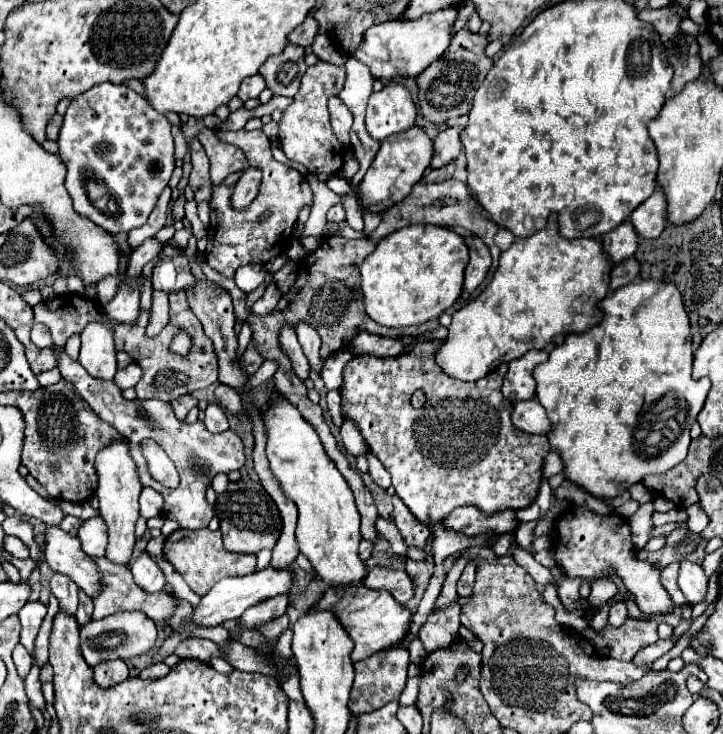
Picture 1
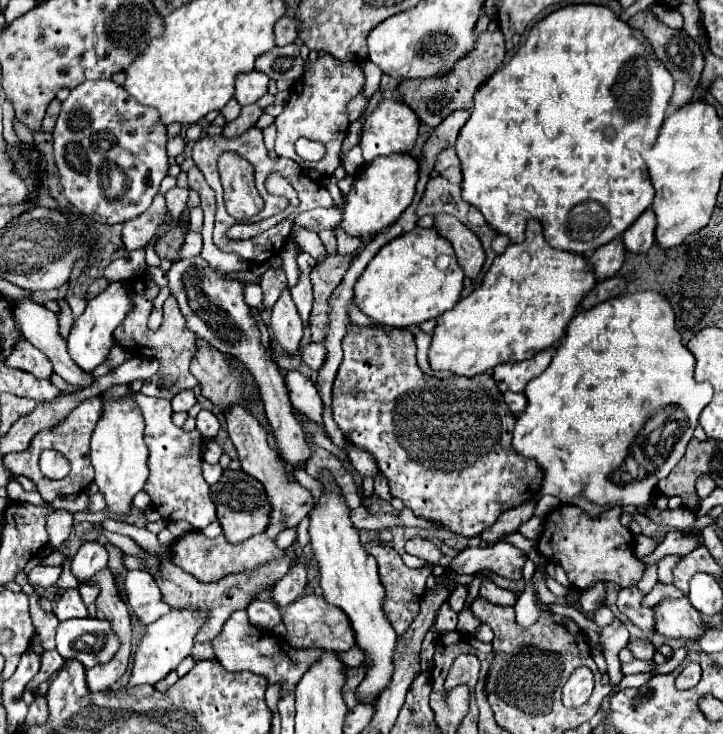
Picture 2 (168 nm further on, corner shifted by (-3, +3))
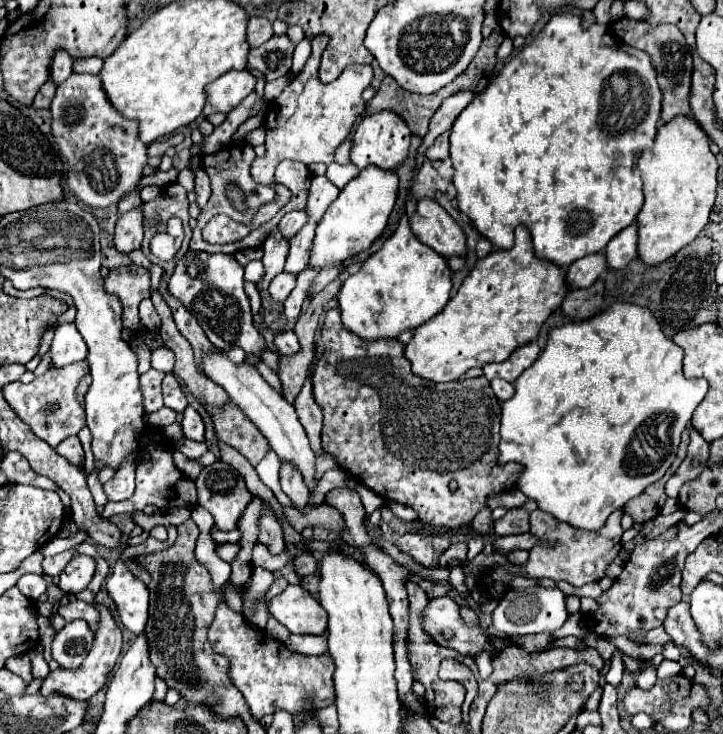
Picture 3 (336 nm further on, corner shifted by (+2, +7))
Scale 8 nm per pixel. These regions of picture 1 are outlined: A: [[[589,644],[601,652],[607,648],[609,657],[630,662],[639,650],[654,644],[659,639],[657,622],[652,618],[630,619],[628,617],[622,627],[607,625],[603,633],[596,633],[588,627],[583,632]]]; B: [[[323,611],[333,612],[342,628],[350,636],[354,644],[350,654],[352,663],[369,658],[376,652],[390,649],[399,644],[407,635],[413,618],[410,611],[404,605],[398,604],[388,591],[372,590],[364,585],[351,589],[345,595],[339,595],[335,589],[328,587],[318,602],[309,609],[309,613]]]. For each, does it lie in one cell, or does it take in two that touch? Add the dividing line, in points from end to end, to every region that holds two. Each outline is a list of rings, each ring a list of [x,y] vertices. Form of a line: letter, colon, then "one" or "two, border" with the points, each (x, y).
A: one
B: one

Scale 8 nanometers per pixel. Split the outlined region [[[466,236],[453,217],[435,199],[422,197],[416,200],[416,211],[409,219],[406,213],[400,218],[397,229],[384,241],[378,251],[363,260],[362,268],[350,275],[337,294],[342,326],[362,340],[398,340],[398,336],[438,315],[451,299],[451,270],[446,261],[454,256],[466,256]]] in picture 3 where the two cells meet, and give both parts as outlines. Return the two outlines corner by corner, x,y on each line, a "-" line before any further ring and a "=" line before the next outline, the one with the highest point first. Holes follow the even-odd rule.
435,199
416,200
416,211
409,219
411,233
420,243
444,258
466,256
466,236
453,217
=
406,213
397,229
378,251
363,260
362,268
350,275
337,294
342,326
362,340
398,340
398,336
438,315
451,299
449,264
434,249
418,241
411,233

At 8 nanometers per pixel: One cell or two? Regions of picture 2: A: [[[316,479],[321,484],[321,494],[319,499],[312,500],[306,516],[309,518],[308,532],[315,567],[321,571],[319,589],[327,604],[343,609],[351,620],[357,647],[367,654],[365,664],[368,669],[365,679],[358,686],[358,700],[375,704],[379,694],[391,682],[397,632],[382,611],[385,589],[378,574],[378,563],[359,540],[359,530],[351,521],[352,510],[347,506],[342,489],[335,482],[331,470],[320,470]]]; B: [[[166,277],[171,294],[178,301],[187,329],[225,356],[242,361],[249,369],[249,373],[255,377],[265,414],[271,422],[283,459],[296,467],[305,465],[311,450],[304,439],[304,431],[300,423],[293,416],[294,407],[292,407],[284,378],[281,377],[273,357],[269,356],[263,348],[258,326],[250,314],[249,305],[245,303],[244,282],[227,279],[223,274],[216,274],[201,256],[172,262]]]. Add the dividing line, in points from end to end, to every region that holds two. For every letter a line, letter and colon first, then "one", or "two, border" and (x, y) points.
A: one
B: one

